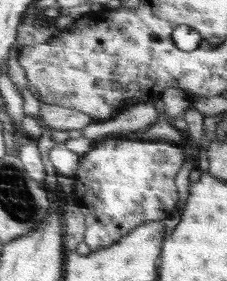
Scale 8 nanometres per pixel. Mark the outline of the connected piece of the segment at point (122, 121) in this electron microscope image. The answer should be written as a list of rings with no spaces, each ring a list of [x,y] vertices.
[[[141,103],[124,109],[115,118],[106,121],[92,121],[85,126],[78,134],[86,138],[101,140],[108,134],[133,135],[140,128],[149,128],[156,124],[158,110],[151,103]]]

